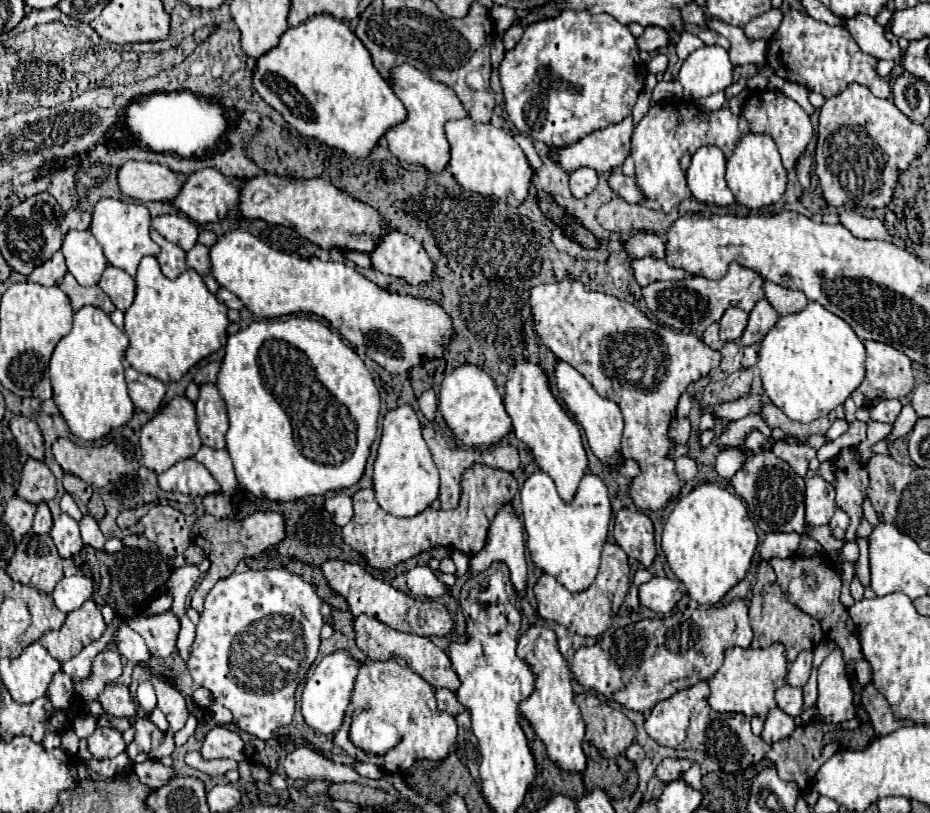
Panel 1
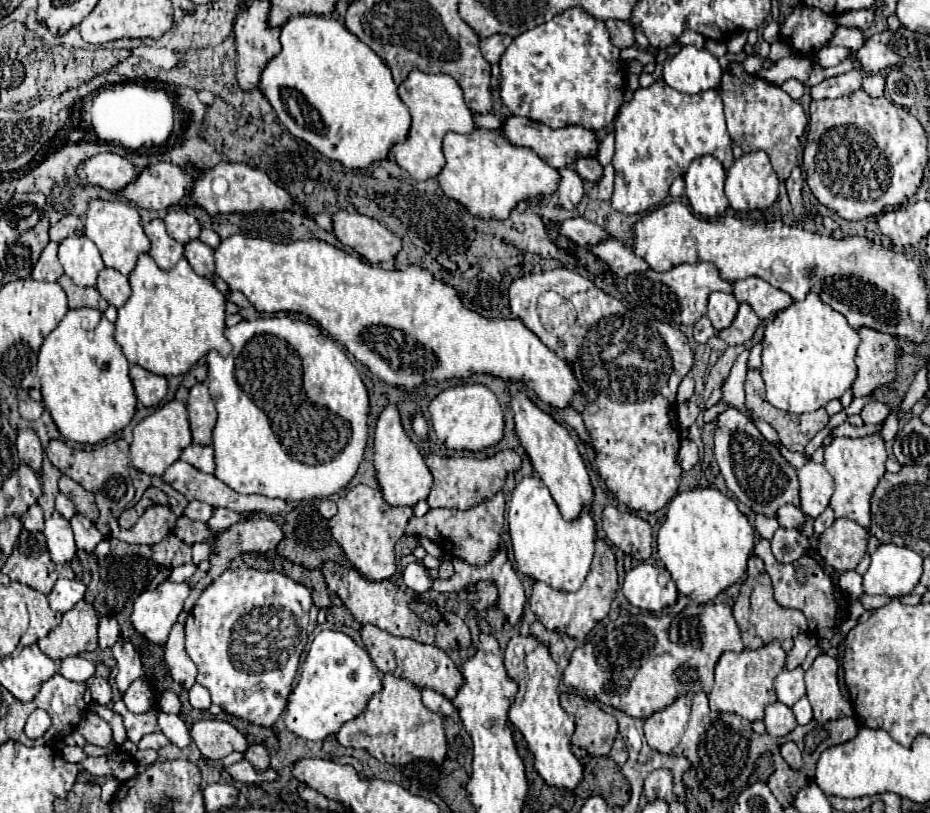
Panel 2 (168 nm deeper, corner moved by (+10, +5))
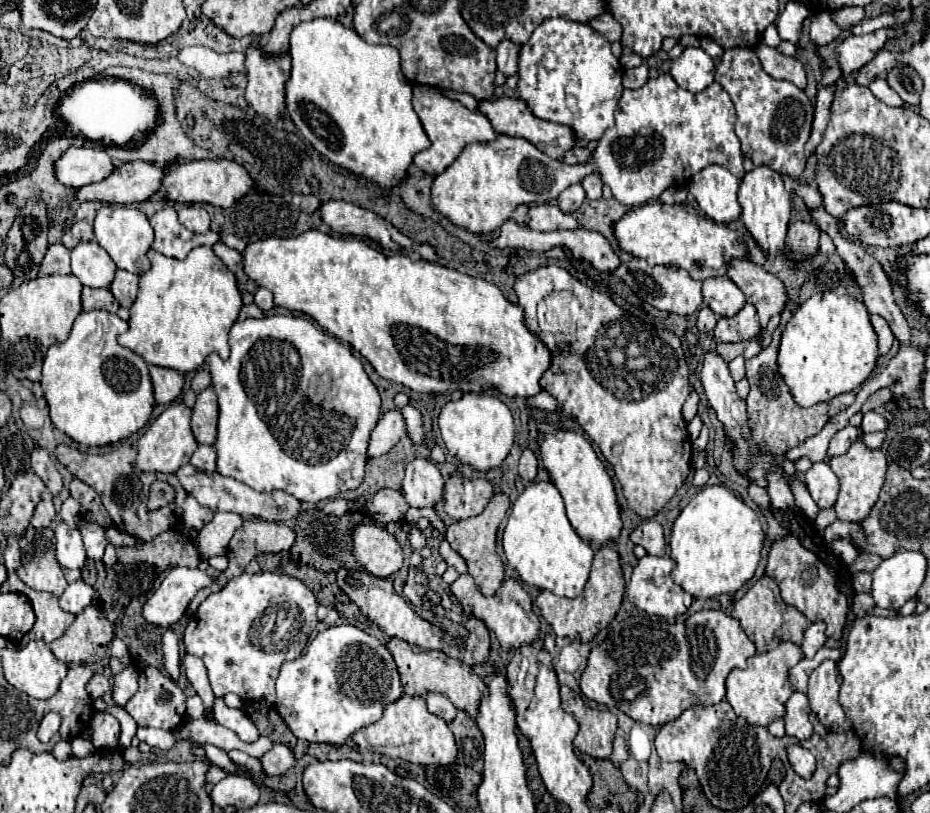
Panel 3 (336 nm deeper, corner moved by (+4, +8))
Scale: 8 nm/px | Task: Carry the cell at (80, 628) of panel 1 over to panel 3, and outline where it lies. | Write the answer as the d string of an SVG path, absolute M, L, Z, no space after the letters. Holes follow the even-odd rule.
M88 605L66 633L50 643L50 649L62 663L98 663L108 655L112 637L110 621L100 609Z

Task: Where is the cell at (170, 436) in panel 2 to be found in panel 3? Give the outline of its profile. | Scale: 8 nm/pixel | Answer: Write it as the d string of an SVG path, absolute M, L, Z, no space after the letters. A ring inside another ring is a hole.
M172 403L148 429L146 433L138 439L138 459L136 465L144 471L144 473L176 473L182 465L186 465L192 457L192 453L196 451L198 443L192 435L190 429L190 415L192 409L188 409L184 403Z

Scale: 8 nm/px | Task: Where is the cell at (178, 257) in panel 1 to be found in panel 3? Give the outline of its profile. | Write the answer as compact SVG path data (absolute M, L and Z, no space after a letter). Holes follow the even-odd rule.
M172 207L160 209L150 217L150 225L154 229L152 249L160 251L166 257L184 259L190 249L200 245L214 245L220 241L220 233L208 231L204 235L196 235L188 231L180 221L178 213Z

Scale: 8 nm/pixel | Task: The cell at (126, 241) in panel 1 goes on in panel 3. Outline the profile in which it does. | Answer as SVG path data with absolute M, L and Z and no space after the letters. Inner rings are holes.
M104 205L96 213L94 219L94 235L100 247L106 249L106 253L114 259L118 269L126 269L132 273L142 275L144 271L150 269L150 261L146 257L150 243L154 241L154 231L148 223L148 217L134 209L134 207L120 207L120 205Z

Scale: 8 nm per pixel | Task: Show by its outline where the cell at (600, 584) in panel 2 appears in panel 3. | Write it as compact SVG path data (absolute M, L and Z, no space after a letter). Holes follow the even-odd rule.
M606 545L594 553L592 571L590 571L586 589L580 597L566 599L566 597L558 597L550 591L542 591L536 597L536 605L542 613L542 617L552 625L552 629L558 637L568 637L568 639L576 639L582 643L590 643L598 635L598 631L604 629L616 617L616 613L622 605L622 595L624 595L624 579L622 579L620 559L618 559L618 553Z

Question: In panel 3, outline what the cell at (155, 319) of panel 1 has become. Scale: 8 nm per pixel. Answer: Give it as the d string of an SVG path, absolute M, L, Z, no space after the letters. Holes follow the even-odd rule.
M194 247L186 259L172 259L154 249L148 251L148 259L152 263L150 271L140 275L140 293L130 309L130 329L118 337L122 347L132 349L138 353L146 363L176 369L180 373L196 371L210 353L228 359L228 331L232 329L234 321L238 319L242 307L242 293L238 289L236 277L232 271L216 259L212 247Z

